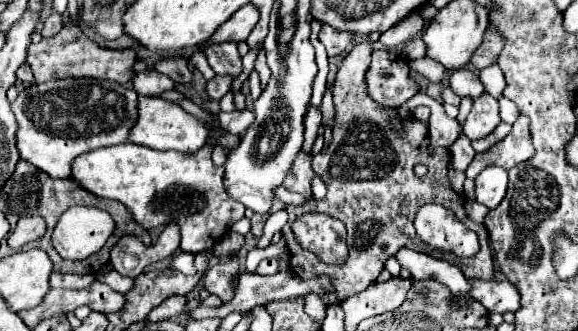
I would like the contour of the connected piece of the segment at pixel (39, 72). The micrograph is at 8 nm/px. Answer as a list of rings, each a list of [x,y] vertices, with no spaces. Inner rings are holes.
[[[64,26],[56,36],[42,38],[38,44],[30,44],[26,62],[32,66],[36,82],[70,78],[70,76],[88,76],[88,78],[106,78],[118,84],[126,84],[134,78],[132,64],[136,62],[136,52],[100,48],[92,40],[88,40],[78,26]]]

